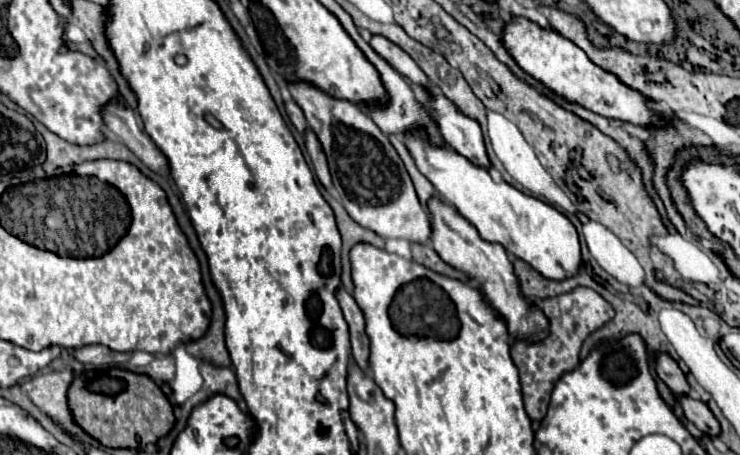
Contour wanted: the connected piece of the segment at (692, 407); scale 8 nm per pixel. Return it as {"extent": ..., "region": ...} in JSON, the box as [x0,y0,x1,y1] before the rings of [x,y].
{"extent":[677,395,719,437],"region":[[[679,395],[677,401],[681,403],[681,407],[683,407],[683,411],[685,411],[685,417],[687,417],[691,423],[695,423],[697,429],[701,429],[705,435],[711,435],[711,437],[719,435],[719,423],[717,423],[717,419],[711,415],[709,407],[707,407],[703,401],[693,399],[693,397],[689,397],[689,395]]]}

